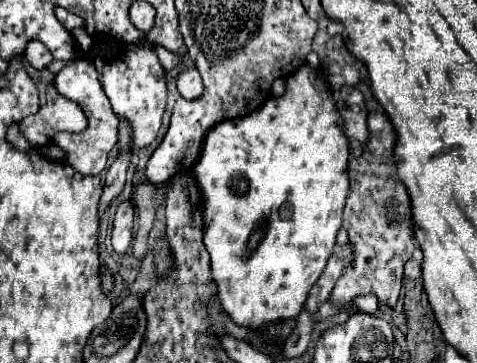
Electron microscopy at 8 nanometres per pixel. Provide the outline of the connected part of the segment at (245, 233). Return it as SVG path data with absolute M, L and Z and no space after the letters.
M308 62L302 64L300 70L296 70L292 76L286 78L286 92L282 96L278 96L278 98L272 96L268 102L264 102L264 106L260 106L252 114L238 118L238 120L224 120L220 126L214 126L206 134L204 152L198 160L198 164L194 166L196 180L200 182L200 190L204 194L204 244L212 258L212 276L218 284L218 296L220 296L222 308L232 316L232 320L238 326L258 328L258 326L274 322L274 320L296 318L300 314L310 288L320 278L320 274L332 254L332 248L336 244L336 232L342 228L342 210L344 210L346 196L350 190L348 188L350 186L348 160L350 160L350 144L348 144L348 136L342 126L342 116L336 108L332 94L330 94L328 82L324 82L322 74L316 72Z

